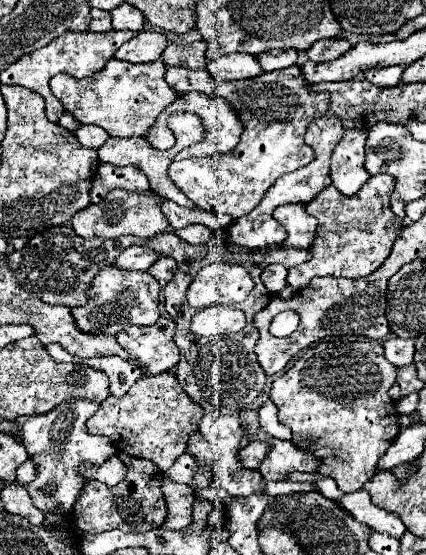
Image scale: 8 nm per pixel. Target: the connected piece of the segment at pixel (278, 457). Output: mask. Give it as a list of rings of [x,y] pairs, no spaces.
[[[271,439],[269,453],[263,459],[263,465],[259,467],[259,471],[265,479],[281,481],[285,473],[295,471],[313,473],[319,467],[319,459],[316,456],[305,453],[288,443],[291,442]]]

